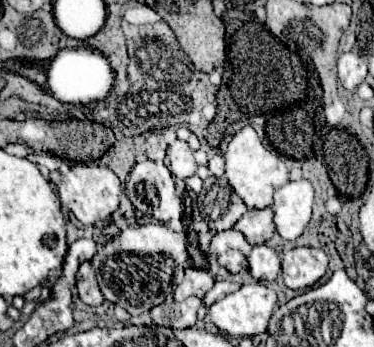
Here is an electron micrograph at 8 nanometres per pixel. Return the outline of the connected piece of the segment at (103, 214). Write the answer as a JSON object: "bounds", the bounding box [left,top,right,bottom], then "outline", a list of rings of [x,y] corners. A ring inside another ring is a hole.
{"bounds":[57,164,121,226],"outline":[[[75,164],[69,170],[69,174],[65,174],[57,184],[57,194],[59,194],[61,206],[65,206],[81,224],[95,226],[111,218],[111,214],[119,208],[121,182],[109,168],[101,168],[93,164]]]}

